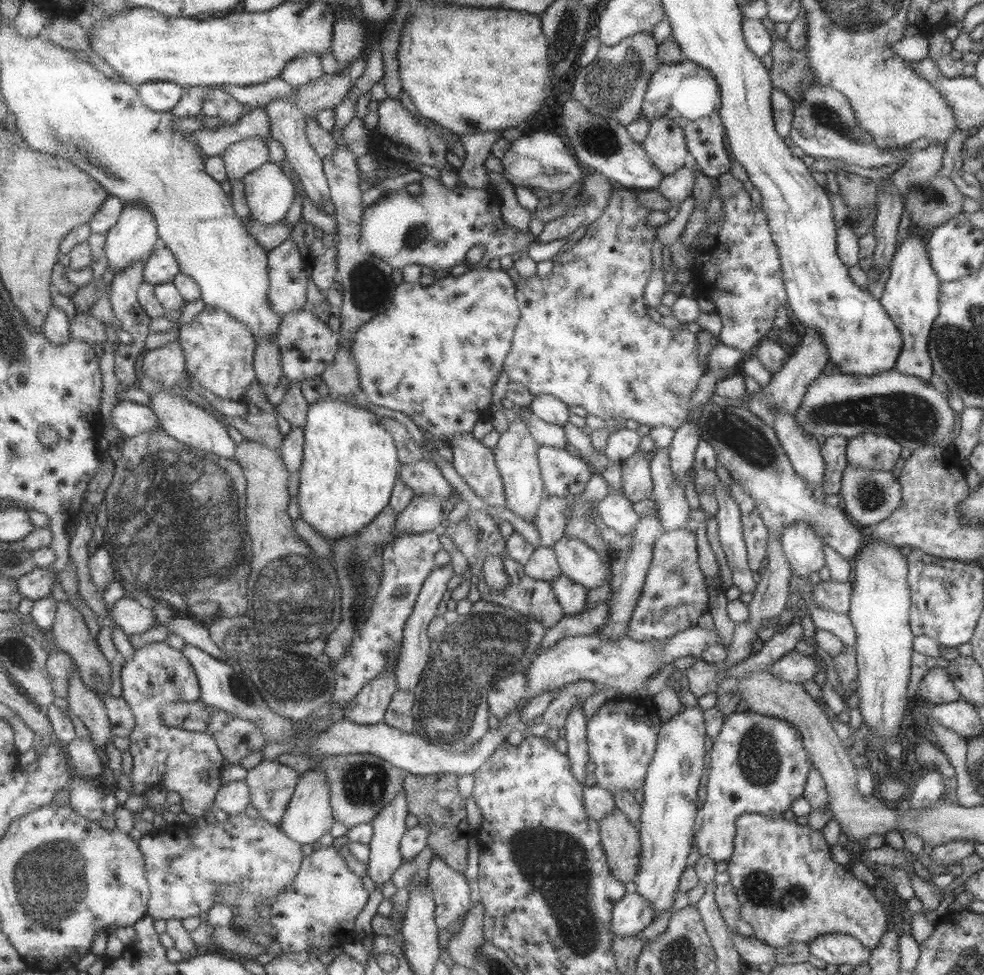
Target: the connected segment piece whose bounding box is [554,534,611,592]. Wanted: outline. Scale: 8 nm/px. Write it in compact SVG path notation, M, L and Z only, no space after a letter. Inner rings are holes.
M565 534L554 549L563 575L586 587L587 592L605 581L611 582L609 563L603 562L598 552L582 540Z

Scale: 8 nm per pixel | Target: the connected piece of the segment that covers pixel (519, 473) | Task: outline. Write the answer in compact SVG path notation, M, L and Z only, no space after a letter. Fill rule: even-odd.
M515 408L517 420L511 423L511 426L505 433L500 435L498 444L493 448L498 464L499 471L502 474L504 486L507 493L507 506L515 515L523 518L526 522L537 524L537 513L543 503L543 499L549 497L549 491L545 489L543 478L541 477L541 468L539 467L539 447L541 444L535 440L527 426L524 410L521 412Z

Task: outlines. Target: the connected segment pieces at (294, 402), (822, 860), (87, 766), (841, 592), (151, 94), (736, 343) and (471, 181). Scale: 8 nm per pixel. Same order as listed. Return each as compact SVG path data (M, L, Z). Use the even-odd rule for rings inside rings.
M290 382L288 388L280 405L277 406L277 412L292 427L303 427L305 429L312 404L309 404L307 398L303 396L302 382Z
M741 814L735 820L735 837L733 840L733 851L731 857L728 859L728 866L726 872L729 875L728 884L733 888L737 902L739 902L740 918L747 922L753 930L753 936L775 948L787 947L792 945L806 945L809 941L812 941L815 937L821 936L821 934L848 934L849 936L858 940L862 946L867 949L876 948L879 945L879 940L883 936L887 928L887 913L885 913L885 907L877 901L874 893L867 884L856 880L851 872L847 872L843 866L836 864L831 859L829 854L830 847L823 839L820 830L811 830L808 825L800 826L795 822L795 817L791 820L784 820L783 817L768 818L761 814Z
M75 738L68 745L70 764L77 770L77 775L85 778L95 778L103 772L103 762L97 751L97 746L89 738Z
M819 581L813 586L811 596L815 604L819 602L832 612L845 614L850 610L850 583Z
M155 81L147 82L138 86L142 95L143 102L157 112L167 112L173 110L182 94L185 94L185 88L175 82Z
M743 187L737 193L731 193L727 199L721 199L721 216L715 221L706 221L705 229L695 238L697 242L689 248L691 254L691 284L689 293L695 299L699 296L709 298L715 304L716 314L720 318L721 333L718 338L721 344L739 350L745 358L754 358L753 347L771 330L777 308L787 304L787 295L780 267L777 247L771 239L767 228L765 213L761 206L751 203L749 193Z
M491 130L461 136L460 141L466 152L460 172L462 186L485 189L489 185L485 160L492 154L492 148L501 139L501 134L503 130Z

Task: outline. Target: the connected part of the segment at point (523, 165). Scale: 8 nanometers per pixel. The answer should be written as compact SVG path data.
M537 132L513 141L501 162L504 167L503 176L514 186L540 187L554 197L575 186L575 182L584 176L578 159L575 160L575 155L567 150L563 138L555 133Z

